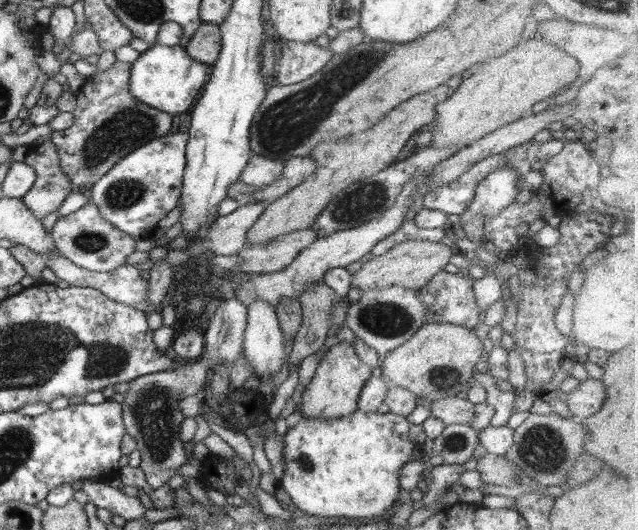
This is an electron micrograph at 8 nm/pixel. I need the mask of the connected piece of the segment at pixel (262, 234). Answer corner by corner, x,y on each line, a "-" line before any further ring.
443,84
399,104
386,116
377,120
368,130
363,130
353,136
345,136
338,140
325,140
317,144
308,153
308,158
317,164
315,171
299,186
292,188
287,194
283,194
267,205
261,217
247,232
245,245
257,245
269,239
275,239
279,235
311,229
317,216
327,207
331,199
339,194
339,191
395,163
411,136
423,126
436,120
436,105
447,100
453,93
455,89

